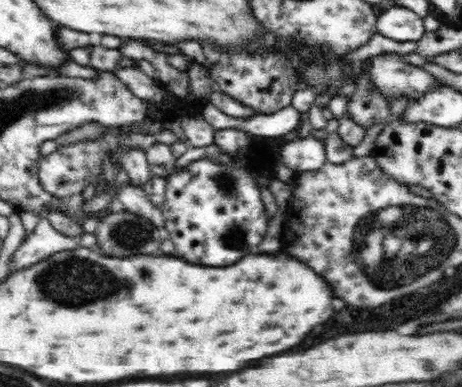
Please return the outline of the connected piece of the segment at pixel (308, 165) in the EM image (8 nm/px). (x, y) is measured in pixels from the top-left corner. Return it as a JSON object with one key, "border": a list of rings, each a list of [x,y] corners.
{"border":[[[308,135],[286,143],[281,149],[283,163],[297,175],[301,172],[316,171],[327,162],[327,152],[322,140]]]}

